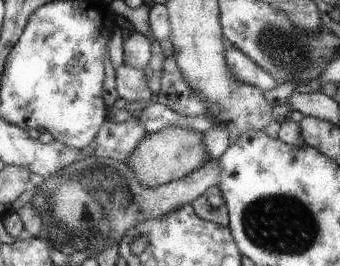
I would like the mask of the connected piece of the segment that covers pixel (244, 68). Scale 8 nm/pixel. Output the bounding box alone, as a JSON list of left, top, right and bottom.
[226,44,279,91]

